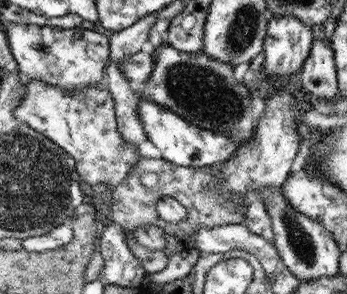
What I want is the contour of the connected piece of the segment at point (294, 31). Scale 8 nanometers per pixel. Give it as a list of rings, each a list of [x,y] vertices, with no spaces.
[[[278,16],[270,18],[270,30],[266,32],[263,43],[263,52],[260,61],[265,63],[265,72],[268,79],[270,76],[285,76],[288,80],[289,74],[295,74],[302,69],[303,63],[310,55],[311,45],[314,43],[313,30],[311,26],[301,22],[293,16]]]

